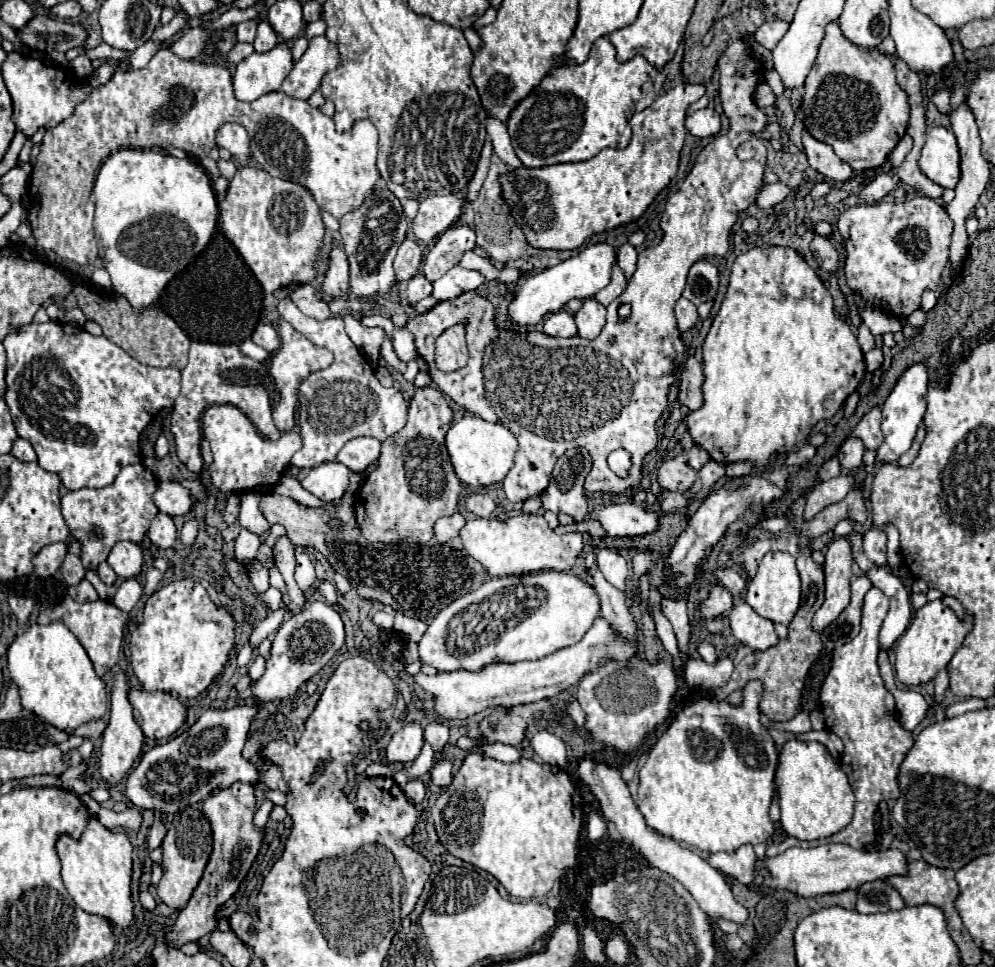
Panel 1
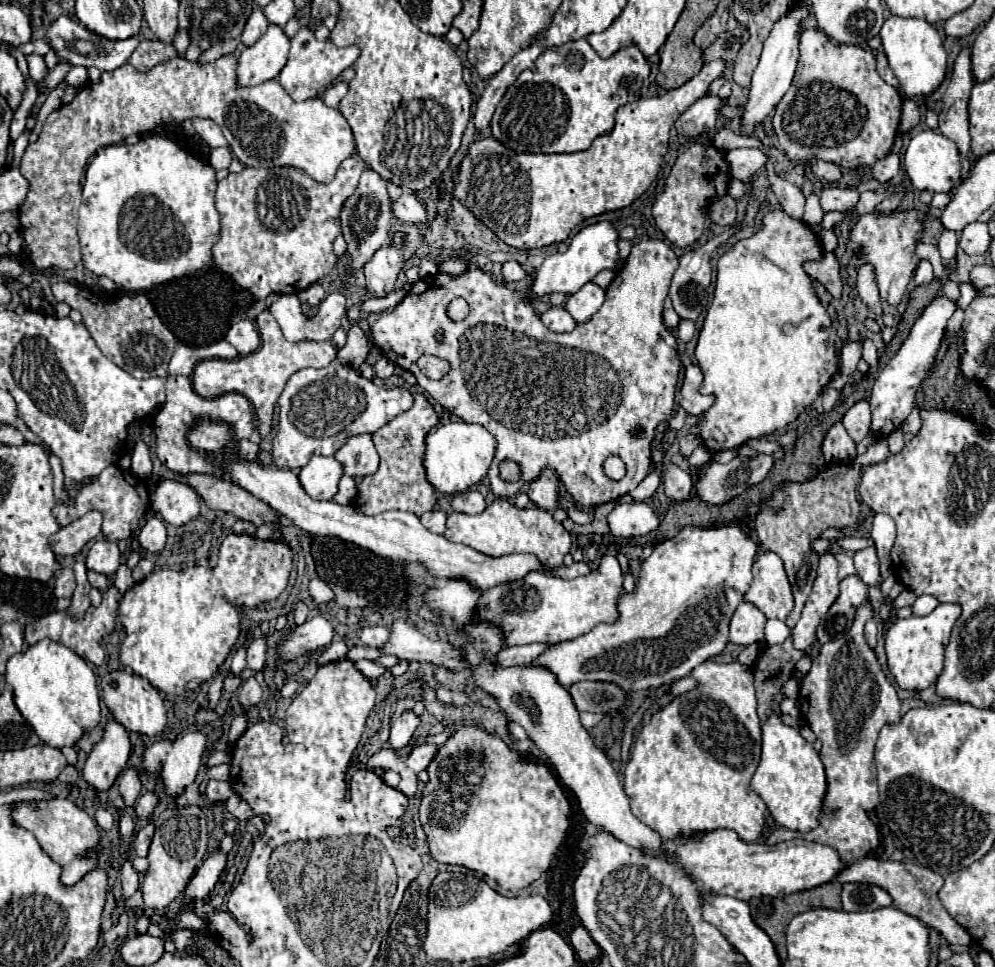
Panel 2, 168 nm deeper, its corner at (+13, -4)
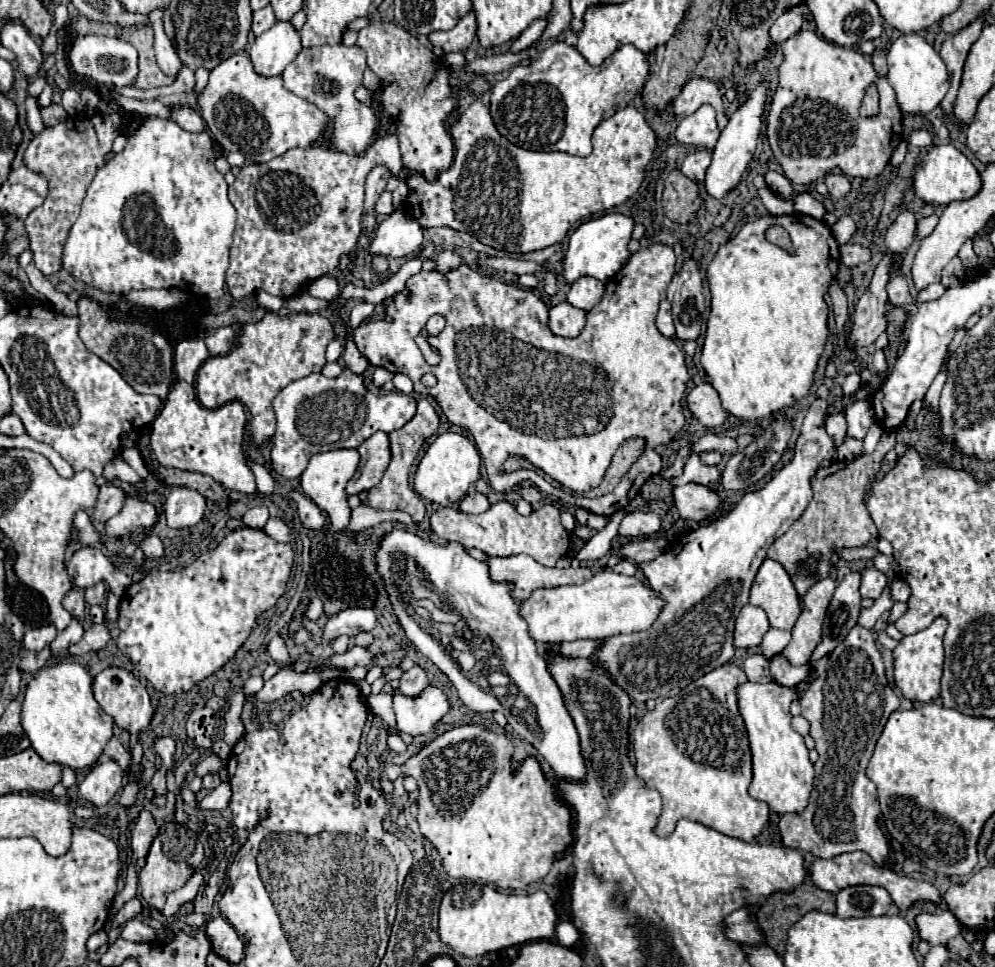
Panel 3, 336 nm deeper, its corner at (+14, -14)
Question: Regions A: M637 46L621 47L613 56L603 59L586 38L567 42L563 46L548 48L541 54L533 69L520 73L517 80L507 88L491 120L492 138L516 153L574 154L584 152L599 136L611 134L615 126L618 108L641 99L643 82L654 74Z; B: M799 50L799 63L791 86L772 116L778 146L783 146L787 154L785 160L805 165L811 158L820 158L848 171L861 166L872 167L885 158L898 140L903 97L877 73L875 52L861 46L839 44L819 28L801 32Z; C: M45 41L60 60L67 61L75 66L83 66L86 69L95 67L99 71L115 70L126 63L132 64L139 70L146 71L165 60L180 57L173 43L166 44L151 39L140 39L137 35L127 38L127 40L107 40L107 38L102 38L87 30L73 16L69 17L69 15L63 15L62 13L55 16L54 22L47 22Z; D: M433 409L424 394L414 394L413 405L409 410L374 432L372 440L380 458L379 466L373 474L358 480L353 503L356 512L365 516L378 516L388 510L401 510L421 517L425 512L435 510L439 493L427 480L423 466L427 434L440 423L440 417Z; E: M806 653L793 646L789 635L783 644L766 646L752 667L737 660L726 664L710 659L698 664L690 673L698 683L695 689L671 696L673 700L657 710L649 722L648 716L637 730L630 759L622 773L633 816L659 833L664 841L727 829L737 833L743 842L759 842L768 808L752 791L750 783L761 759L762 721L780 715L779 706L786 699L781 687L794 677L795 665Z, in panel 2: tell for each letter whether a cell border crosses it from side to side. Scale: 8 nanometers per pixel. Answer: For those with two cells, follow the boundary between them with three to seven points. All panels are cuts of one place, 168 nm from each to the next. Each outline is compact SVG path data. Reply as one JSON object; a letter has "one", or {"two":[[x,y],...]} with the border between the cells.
{"A":"one","B":"one","C":{"two":[[140,39],[136,48],[130,54],[128,62]]},"D":"one","E":{"two":[[752,667],[751,672],[756,697],[755,710],[757,716],[762,720]]}}

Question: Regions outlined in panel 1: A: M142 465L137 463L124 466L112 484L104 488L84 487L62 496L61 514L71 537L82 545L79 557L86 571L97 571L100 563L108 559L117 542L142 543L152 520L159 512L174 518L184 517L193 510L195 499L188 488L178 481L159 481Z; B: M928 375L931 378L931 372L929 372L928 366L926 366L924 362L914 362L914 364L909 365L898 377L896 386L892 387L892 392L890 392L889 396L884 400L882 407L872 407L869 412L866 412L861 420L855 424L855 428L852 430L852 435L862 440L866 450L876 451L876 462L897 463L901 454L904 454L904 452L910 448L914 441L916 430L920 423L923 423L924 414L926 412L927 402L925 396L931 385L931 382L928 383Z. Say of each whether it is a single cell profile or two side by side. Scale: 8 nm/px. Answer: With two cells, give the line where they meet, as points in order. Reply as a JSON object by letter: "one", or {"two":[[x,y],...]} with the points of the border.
{"A":{"two":[[159,481],[152,494],[153,503],[159,511]]},"B":{"two":[[881,407],[882,420],[880,428],[883,441],[877,447],[877,450]]}}

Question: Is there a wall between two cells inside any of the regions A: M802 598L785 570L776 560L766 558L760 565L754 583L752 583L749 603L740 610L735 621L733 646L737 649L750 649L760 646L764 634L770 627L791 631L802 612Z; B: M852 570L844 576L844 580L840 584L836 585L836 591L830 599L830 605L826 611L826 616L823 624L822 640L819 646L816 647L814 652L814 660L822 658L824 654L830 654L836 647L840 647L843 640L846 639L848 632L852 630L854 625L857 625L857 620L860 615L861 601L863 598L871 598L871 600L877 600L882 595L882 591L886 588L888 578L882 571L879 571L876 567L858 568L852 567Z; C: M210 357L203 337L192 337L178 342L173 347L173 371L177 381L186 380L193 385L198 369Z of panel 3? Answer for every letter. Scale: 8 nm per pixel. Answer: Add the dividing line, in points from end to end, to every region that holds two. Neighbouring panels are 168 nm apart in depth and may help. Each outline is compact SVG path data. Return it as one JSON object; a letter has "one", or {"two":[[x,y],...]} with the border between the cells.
{"A":{"two":[[748,603],[758,605],[763,610],[770,626]]},"B":{"two":[[860,568],[858,591],[863,597]]},"C":"one"}

